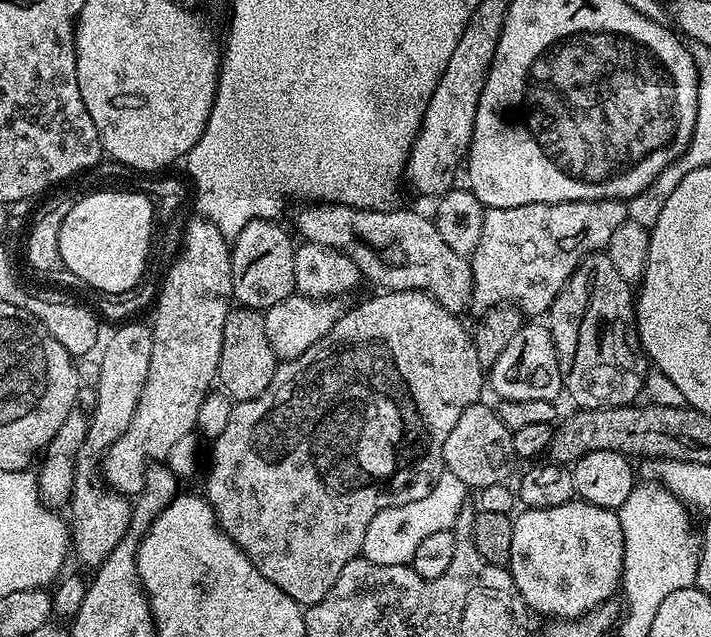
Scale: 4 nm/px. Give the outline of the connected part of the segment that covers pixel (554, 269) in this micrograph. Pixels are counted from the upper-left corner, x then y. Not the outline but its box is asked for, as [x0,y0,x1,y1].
[470,200,628,318]

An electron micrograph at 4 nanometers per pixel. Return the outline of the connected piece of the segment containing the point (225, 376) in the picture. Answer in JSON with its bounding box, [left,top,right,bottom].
[218,307,278,401]

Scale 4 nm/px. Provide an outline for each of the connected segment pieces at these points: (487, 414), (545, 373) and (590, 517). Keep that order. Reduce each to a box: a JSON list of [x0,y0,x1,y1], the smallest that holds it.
[[445,402,514,490],[486,322,564,400],[506,498,623,620]]

